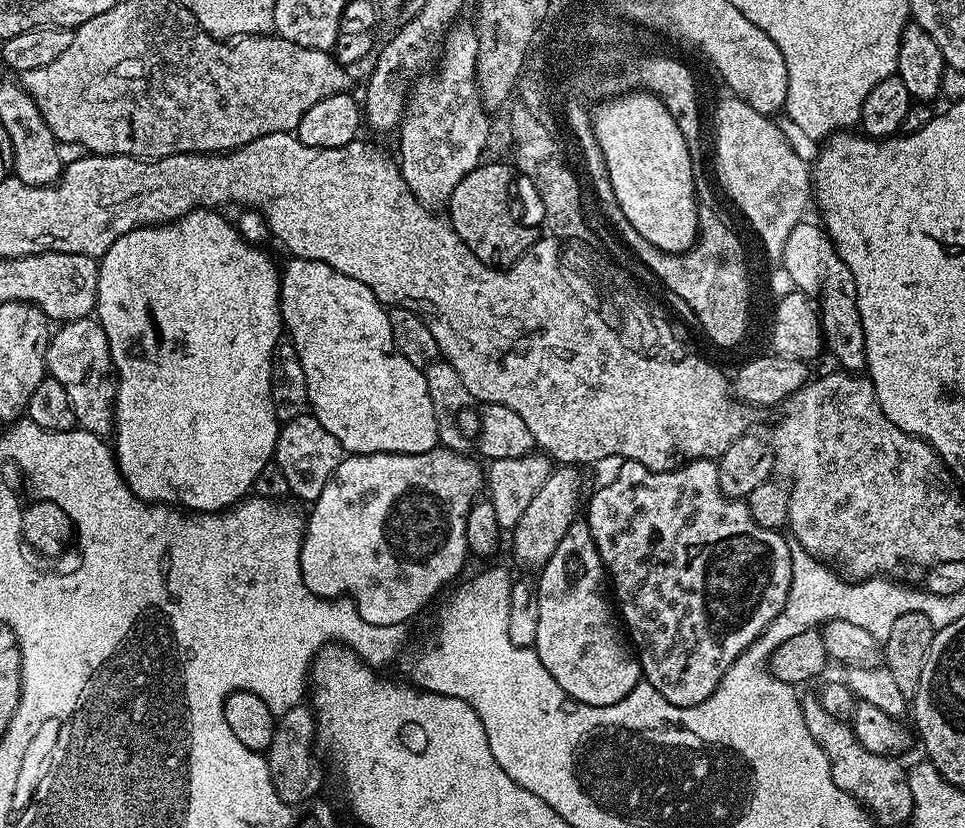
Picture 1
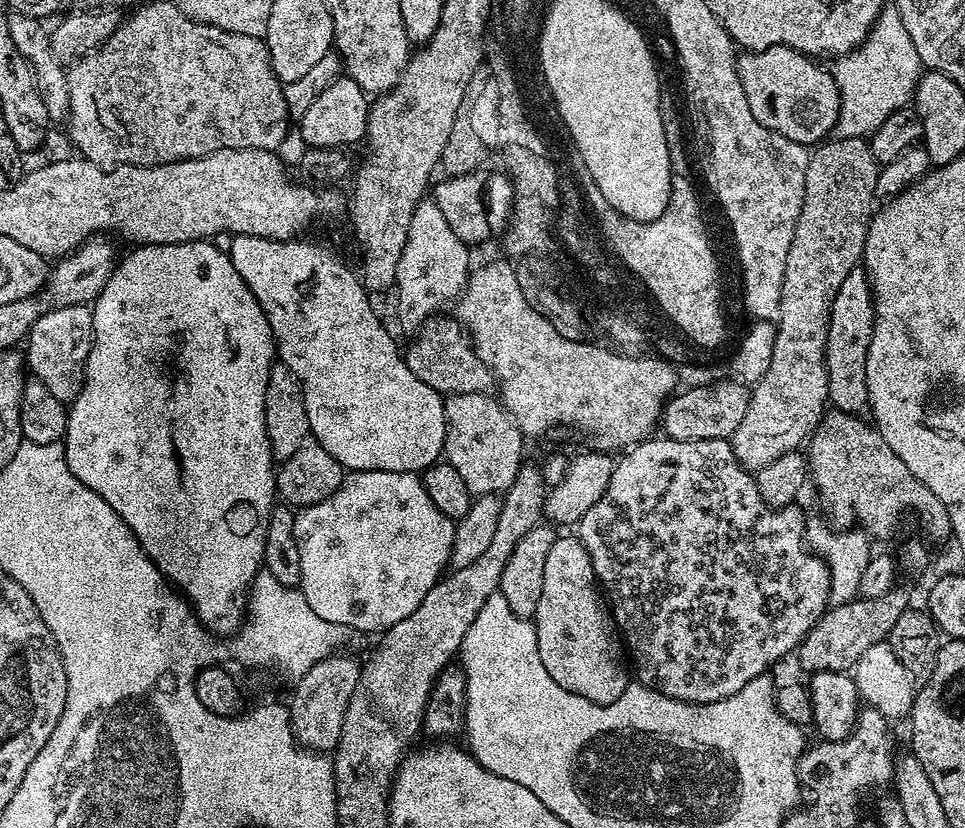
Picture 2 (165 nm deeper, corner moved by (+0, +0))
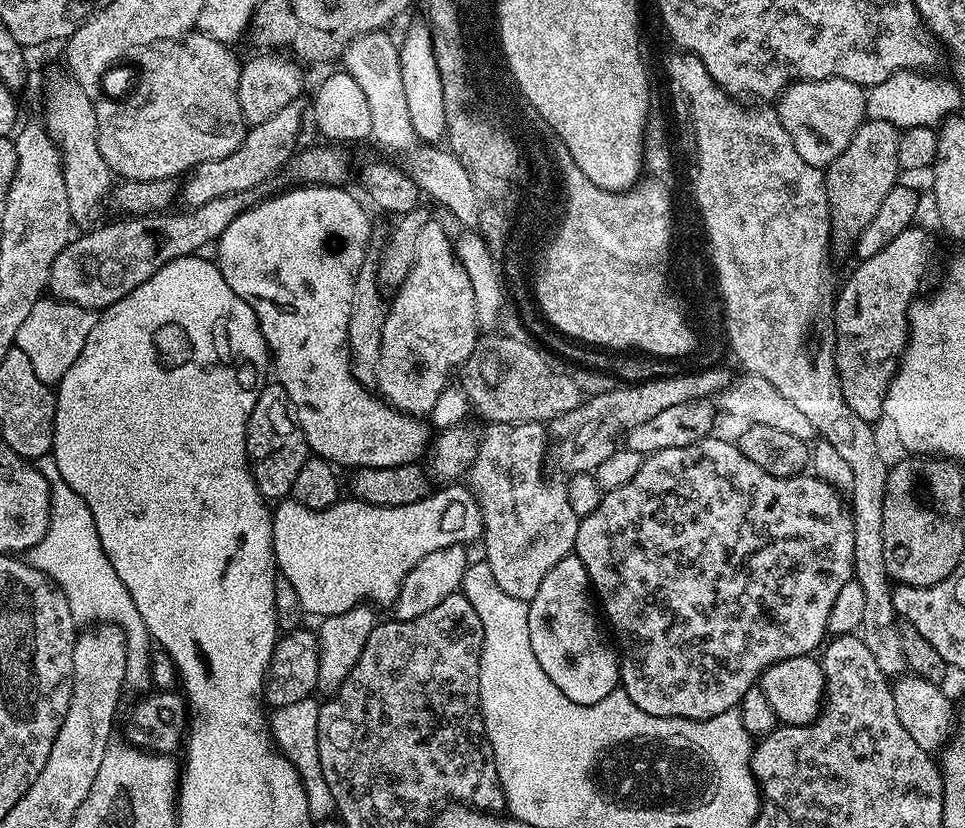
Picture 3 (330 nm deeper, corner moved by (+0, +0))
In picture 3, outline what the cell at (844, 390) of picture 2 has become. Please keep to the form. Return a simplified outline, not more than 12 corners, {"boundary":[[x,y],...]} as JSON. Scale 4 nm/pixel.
{"boundary":[[902,230],[836,296],[846,406],[869,422],[908,345],[932,236]]}

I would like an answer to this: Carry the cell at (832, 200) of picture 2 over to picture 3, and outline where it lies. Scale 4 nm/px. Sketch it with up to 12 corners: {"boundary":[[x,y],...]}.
{"boundary":[[865,119],[824,172],[834,240],[855,245],[902,172],[901,129]]}

